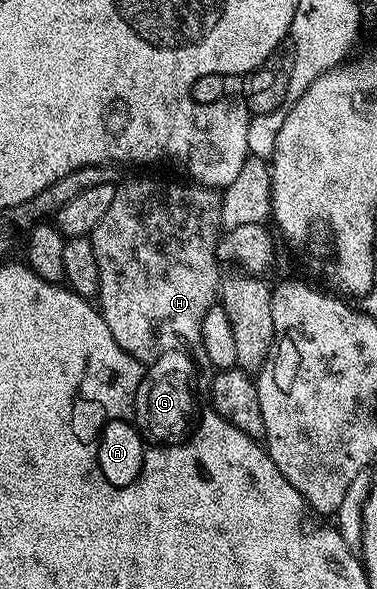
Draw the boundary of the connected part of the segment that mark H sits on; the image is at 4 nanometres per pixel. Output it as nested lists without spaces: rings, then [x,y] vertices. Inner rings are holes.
[[[127,177],[119,181],[109,211],[101,215],[101,223],[97,223],[89,235],[99,272],[97,309],[109,331],[113,331],[113,339],[137,360],[144,363],[152,360],[151,337],[159,340],[160,350],[169,350],[178,346],[178,341],[184,341],[196,370],[207,371],[211,364],[201,343],[201,319],[205,319],[205,311],[216,304],[221,293],[221,262],[217,247],[223,229],[222,203],[216,190],[205,185],[186,184],[154,181],[151,177]]]

